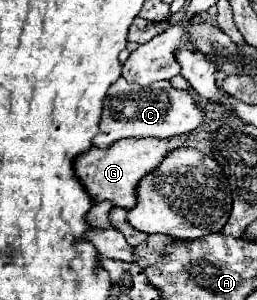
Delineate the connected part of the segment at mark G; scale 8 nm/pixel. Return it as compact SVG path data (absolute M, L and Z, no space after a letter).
M180 136L174 140L158 140L158 138L146 138L146 140L118 140L118 144L110 146L106 152L100 148L90 148L82 152L78 158L74 158L74 174L82 182L86 194L92 202L112 202L118 208L134 208L134 184L138 184L138 178L146 176L150 168L156 168L158 162L162 162L162 156L166 152L186 146L188 136Z

